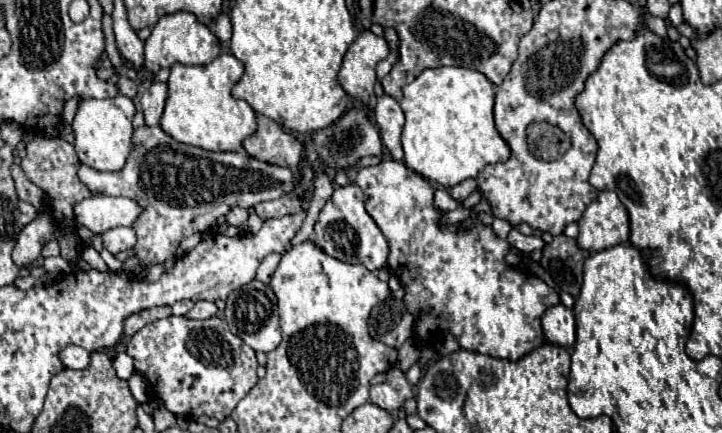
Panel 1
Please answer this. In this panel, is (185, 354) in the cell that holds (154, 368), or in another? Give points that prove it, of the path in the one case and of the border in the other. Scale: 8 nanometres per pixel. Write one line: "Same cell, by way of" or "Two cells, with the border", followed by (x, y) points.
Same cell, by way of (162, 365), (180, 362)

